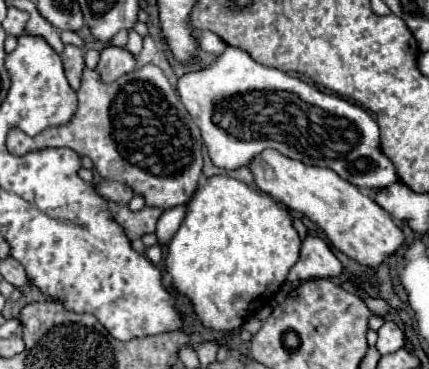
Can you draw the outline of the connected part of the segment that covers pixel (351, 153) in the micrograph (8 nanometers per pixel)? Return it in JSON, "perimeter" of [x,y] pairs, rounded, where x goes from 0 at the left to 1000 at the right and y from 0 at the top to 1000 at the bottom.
{"perimeter":[[[531,122],[527,138],[517,138],[517,149],[508,149],[503,165],[485,182],[415,209],[410,241],[434,301],[471,360],[471,382],[485,404],[494,442],[508,453],[555,458],[564,447],[578,447],[592,420],[629,398],[713,447],[779,458],[797,485],[844,512],[886,512],[928,485],[918,447],[886,404],[881,339],[853,295],[788,257],[755,252],[741,236],[695,209],[681,209],[643,182],[620,182],[555,127]]]}

